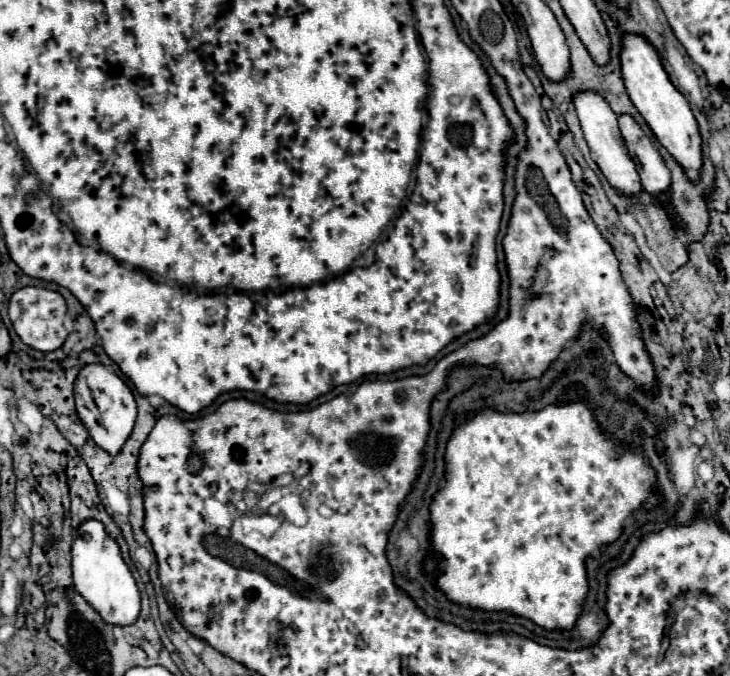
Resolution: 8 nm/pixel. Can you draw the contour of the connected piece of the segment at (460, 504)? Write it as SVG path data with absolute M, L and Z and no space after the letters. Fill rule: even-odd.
M577 387L577 399L563 407L547 407L541 413L499 413L493 409L487 409L483 413L477 413L471 417L465 425L461 425L453 439L447 445L445 461L447 461L447 477L443 491L435 497L431 505L431 523L433 523L433 551L441 553L443 559L427 559L425 569L433 571L437 567L441 571L441 577L437 579L437 587L455 603L479 607L485 611L511 611L515 615L527 617L539 627L545 629L571 629L581 613L581 603L587 595L587 575L585 575L585 563L583 559L587 555L597 555L601 545L615 541L621 535L623 521L627 515L637 507L653 507L657 505L657 497L651 493L651 485L655 483L655 473L649 465L649 461L635 451L623 451L619 449L613 439L597 429L597 423L593 419L593 413L587 409L583 401L583 387Z

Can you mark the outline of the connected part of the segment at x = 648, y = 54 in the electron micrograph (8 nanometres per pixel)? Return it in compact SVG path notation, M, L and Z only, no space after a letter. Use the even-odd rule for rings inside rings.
M625 35L623 51L621 51L621 65L623 65L623 81L627 85L627 93L635 105L635 109L641 113L645 123L651 127L651 131L659 139L659 143L673 155L673 159L681 165L681 169L685 173L689 169L699 171L703 167L699 125L693 117L693 111L691 111L687 99L669 81L669 77L661 65L661 57L659 57L657 49L645 37Z

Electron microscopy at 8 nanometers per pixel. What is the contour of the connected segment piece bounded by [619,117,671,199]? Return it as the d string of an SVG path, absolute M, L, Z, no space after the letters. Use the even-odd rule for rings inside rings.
M619 117L619 127L625 137L629 155L635 161L637 171L641 175L643 189L653 199L659 199L663 193L669 191L671 185L669 169L665 167L659 151L653 147L643 129L635 121L631 121L631 117Z

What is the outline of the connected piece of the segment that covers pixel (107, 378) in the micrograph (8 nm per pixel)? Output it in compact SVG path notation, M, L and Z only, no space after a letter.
M91 363L85 365L77 375L73 393L75 393L77 413L91 439L111 455L119 453L133 431L136 421L136 402L125 381L105 365Z

